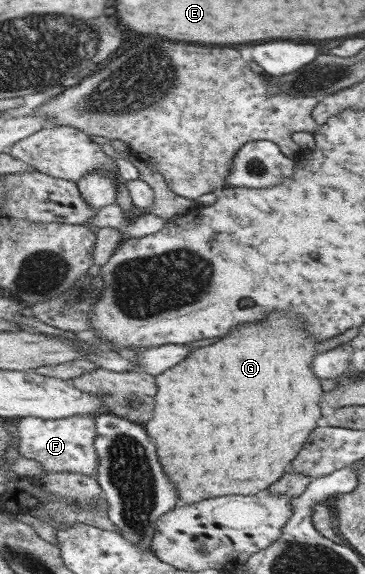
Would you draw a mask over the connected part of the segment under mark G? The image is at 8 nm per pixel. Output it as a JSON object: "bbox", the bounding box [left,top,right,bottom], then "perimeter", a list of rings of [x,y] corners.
{"bbox":[144,312,321,504],"perimeter":[[[287,312],[271,314],[259,326],[239,326],[227,338],[194,348],[179,364],[155,377],[154,414],[144,426],[151,442],[159,446],[159,462],[163,462],[165,474],[175,482],[181,502],[187,504],[229,494],[260,494],[298,457],[305,438],[313,433],[321,416],[320,378],[311,370],[312,358],[318,355],[317,342],[303,328],[303,320]]]}

